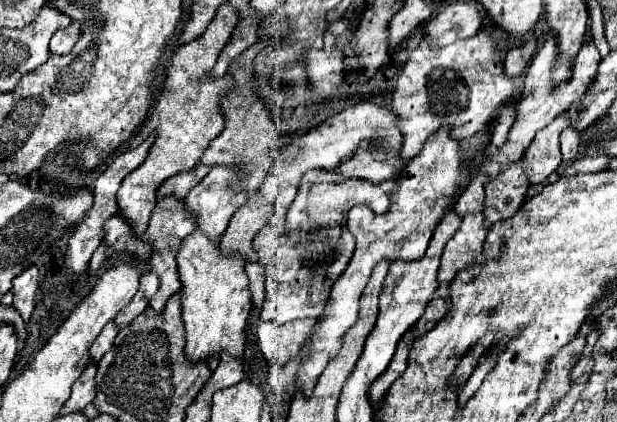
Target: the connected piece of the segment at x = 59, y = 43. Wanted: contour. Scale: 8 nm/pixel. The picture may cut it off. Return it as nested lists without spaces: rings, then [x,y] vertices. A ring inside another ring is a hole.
[[[73,22],[67,30],[55,32],[51,38],[51,54],[69,54],[81,36],[81,24]]]

